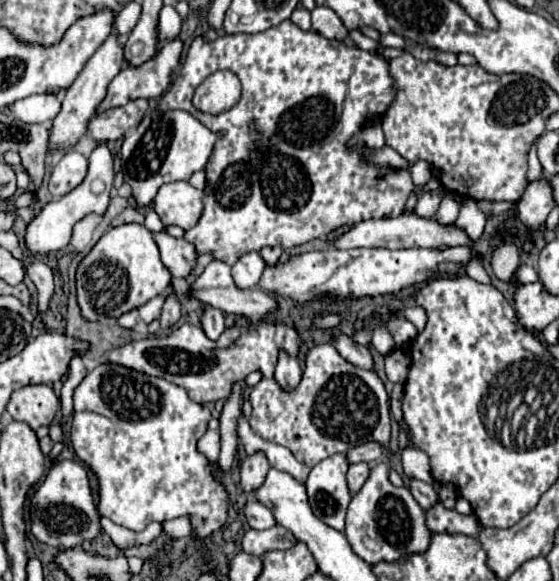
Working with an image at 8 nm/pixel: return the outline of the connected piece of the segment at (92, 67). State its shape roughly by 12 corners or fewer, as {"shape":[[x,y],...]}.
{"shape":[[113,32],[69,86],[49,134],[71,148],[121,72]]}

